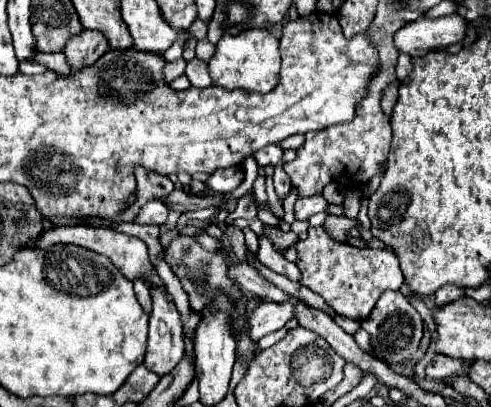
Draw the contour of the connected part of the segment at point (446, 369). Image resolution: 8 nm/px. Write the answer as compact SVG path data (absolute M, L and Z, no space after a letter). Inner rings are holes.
M436 352L434 358L426 366L426 376L436 380L446 380L452 376L460 376L466 372L466 362L460 358L450 358L446 354Z

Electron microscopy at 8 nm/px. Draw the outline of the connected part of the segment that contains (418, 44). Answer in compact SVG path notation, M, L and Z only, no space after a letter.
M460 14L424 18L420 16L414 22L408 22L394 34L394 44L400 52L410 56L426 56L428 52L446 50L452 44L458 44L466 38L468 20Z

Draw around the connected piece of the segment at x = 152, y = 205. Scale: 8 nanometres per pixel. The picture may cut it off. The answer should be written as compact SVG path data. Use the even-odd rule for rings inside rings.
M148 202L140 208L138 216L136 216L136 224L154 224L154 226L162 226L166 224L166 216L168 216L168 208L164 202Z

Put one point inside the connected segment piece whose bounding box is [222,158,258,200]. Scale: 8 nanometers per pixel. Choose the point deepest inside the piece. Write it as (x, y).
(250, 168)

